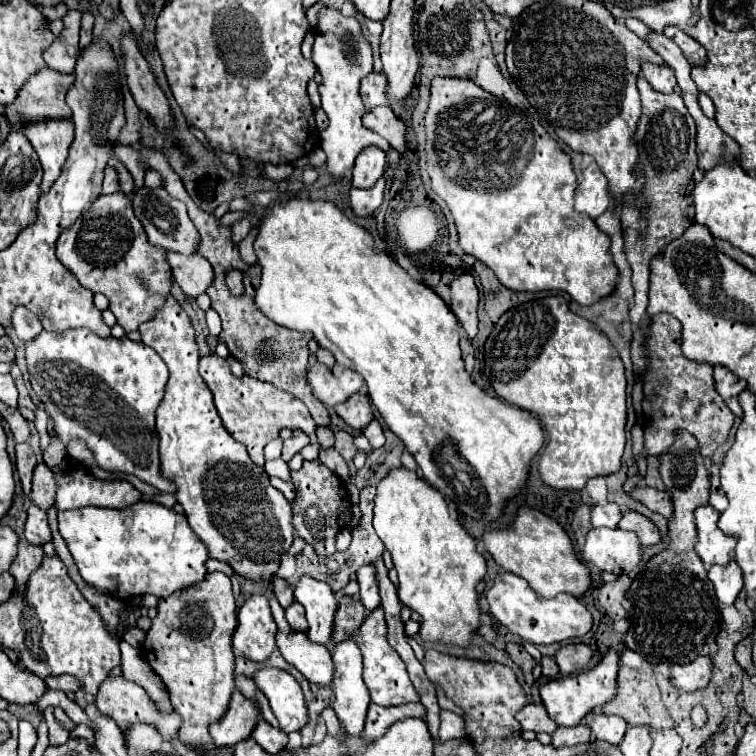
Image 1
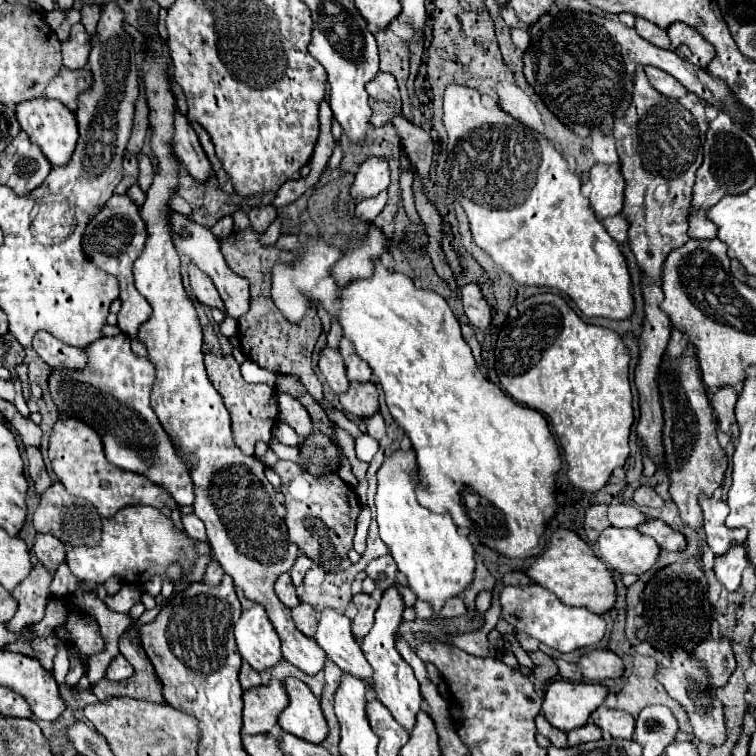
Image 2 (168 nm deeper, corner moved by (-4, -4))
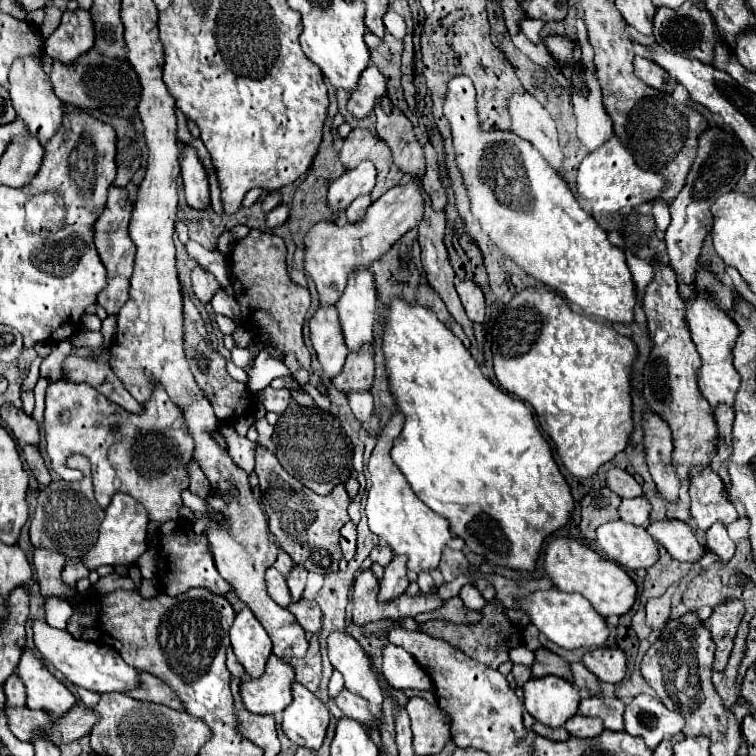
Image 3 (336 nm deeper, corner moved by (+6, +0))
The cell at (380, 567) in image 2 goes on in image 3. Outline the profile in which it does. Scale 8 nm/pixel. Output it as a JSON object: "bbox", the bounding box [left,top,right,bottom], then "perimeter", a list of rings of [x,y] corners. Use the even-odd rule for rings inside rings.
{"bbox":[370,544,392,566],"perimeter":[[[384,544],[384,546],[376,546],[372,552],[370,552],[370,560],[372,562],[378,562],[380,566],[386,566],[390,560],[392,560],[392,550]]]}

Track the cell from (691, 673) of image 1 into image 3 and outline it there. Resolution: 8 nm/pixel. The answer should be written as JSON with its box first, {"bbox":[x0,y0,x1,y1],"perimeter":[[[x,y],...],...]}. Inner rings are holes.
{"bbox":[704,600,744,672],"perimeter":[[[728,600],[726,604],[720,604],[714,608],[712,616],[704,622],[706,630],[710,632],[714,644],[716,644],[716,656],[714,656],[714,672],[722,672],[726,668],[732,640],[736,634],[736,628],[744,616],[744,604],[740,600]]]}

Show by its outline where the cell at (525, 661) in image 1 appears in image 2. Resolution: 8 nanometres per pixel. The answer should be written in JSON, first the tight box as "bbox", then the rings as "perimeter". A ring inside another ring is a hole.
{"bbox":[530,650,558,682],"perimeter":[[[542,650],[530,652],[530,658],[532,658],[532,662],[536,664],[536,668],[534,668],[532,674],[534,674],[540,682],[550,682],[550,680],[558,678],[558,666],[556,666],[554,658],[550,658],[548,654],[544,654]]]}

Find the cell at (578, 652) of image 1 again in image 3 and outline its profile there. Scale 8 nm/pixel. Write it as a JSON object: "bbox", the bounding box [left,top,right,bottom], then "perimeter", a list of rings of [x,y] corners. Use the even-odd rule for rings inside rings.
{"bbox":[582,648,626,684],"perimeter":[[[596,648],[582,656],[582,664],[598,676],[600,682],[618,684],[626,676],[626,656],[620,648]]]}

